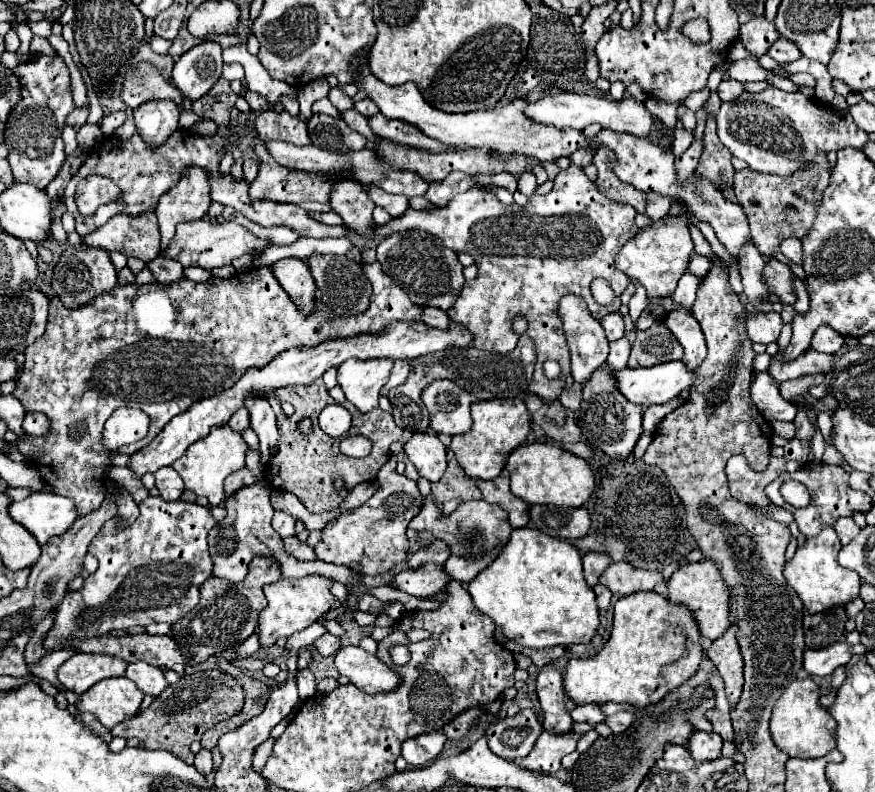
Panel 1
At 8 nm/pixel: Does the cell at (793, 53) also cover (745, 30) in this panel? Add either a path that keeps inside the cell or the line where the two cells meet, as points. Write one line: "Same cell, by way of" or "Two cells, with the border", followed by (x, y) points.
Two cells, with the border (767, 53), (770, 50), (770, 47), (781, 36)

